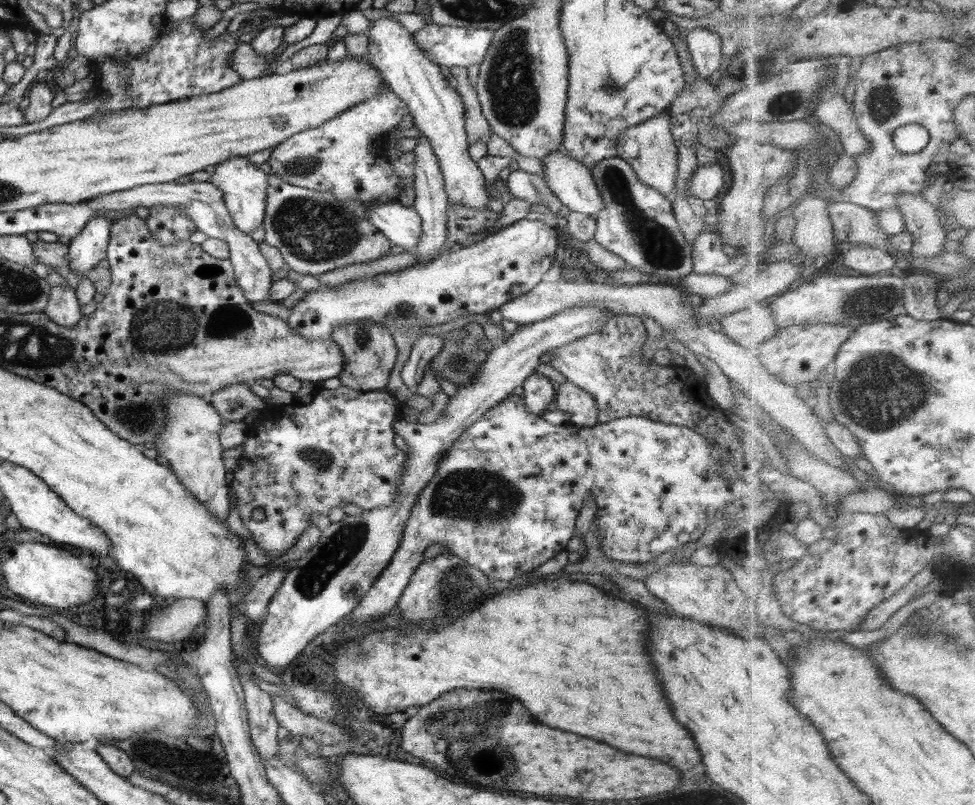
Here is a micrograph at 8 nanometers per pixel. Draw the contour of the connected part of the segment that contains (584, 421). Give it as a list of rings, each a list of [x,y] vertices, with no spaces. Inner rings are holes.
[[[568,380],[557,384],[556,389],[555,404],[559,409],[570,414],[569,423],[581,427],[591,427],[598,423],[598,405],[588,391]]]

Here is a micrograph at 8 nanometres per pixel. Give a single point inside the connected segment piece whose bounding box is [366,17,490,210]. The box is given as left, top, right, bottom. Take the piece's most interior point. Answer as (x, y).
(438, 112)

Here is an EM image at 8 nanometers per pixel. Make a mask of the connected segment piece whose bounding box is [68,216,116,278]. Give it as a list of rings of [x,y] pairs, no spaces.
[[[93,217],[78,236],[70,239],[68,266],[79,278],[86,278],[90,269],[106,258],[114,222],[110,218]]]

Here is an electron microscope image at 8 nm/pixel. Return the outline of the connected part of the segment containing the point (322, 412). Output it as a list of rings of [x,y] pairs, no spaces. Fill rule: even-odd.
[[[343,384],[340,385],[336,389],[326,389],[326,388],[318,388],[317,391],[314,394],[314,398],[310,403],[293,403],[290,405],[272,405],[268,407],[268,418],[266,418],[266,423],[264,423],[264,420],[262,420],[262,423],[258,423],[256,427],[249,429],[248,431],[248,437],[243,442],[243,452],[238,460],[238,467],[234,470],[233,475],[234,478],[232,482],[229,484],[229,488],[234,489],[234,492],[236,492],[236,498],[230,502],[230,507],[232,507],[232,503],[236,503],[236,509],[238,509],[238,515],[242,517],[242,522],[246,525],[246,528],[252,532],[253,539],[255,540],[255,544],[258,546],[258,549],[264,550],[266,553],[266,556],[270,557],[270,559],[278,559],[279,557],[282,557],[283,554],[286,554],[288,550],[290,550],[294,544],[296,544],[298,538],[300,537],[301,533],[308,528],[308,526],[312,525],[312,522],[310,522],[310,515],[314,515],[314,513],[318,512],[322,515],[328,515],[329,510],[331,508],[340,507],[342,508],[342,503],[352,503],[360,506],[362,511],[369,511],[370,509],[374,508],[382,508],[382,507],[388,507],[390,504],[394,504],[394,499],[396,499],[396,493],[398,493],[398,490],[396,490],[396,487],[398,487],[398,483],[400,483],[400,477],[402,477],[402,469],[404,469],[404,459],[406,459],[406,452],[403,450],[400,450],[396,444],[394,444],[394,437],[396,437],[396,432],[394,432],[394,421],[398,418],[402,418],[402,412],[403,412],[404,404],[402,402],[398,401],[396,397],[390,392],[388,388],[382,388],[382,390],[376,390],[376,391],[370,391],[370,392],[362,392],[357,391],[353,388],[348,388],[347,386],[344,386]],[[255,508],[261,508],[265,514],[265,519],[256,521],[252,517],[253,510]]]

